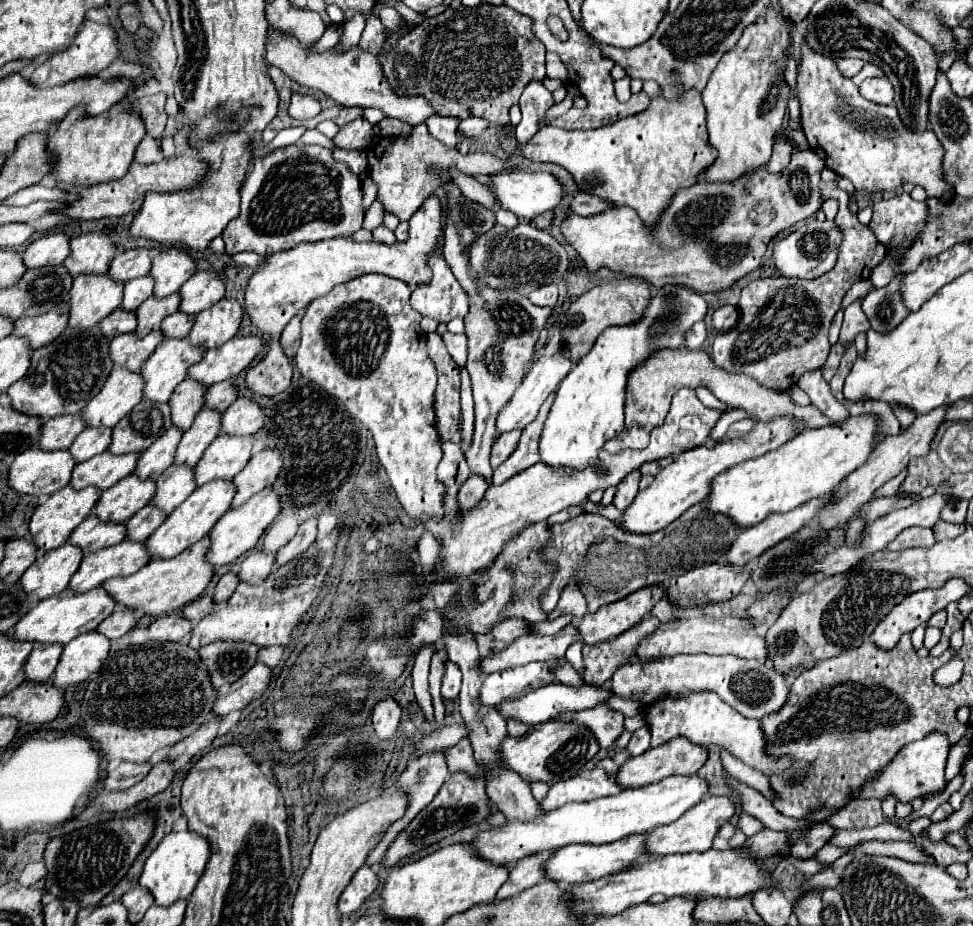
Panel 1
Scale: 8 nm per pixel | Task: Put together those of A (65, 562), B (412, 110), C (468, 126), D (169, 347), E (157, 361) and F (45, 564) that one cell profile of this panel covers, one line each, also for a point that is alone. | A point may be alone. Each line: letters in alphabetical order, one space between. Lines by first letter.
A F
B
C
D E

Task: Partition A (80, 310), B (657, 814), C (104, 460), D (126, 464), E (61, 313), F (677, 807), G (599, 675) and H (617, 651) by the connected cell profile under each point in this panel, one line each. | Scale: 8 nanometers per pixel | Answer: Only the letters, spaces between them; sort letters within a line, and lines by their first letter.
A
B F
C D
E
G H

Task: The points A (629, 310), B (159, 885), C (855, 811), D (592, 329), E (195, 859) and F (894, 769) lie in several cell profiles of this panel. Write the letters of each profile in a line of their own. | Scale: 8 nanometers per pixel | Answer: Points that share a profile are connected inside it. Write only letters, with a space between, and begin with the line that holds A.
A D
B E
C
F

